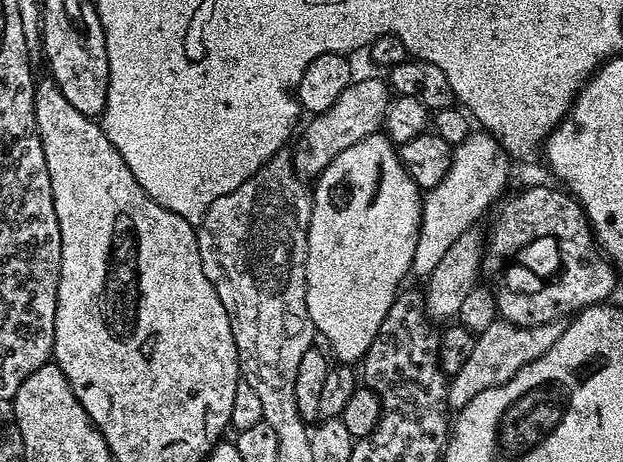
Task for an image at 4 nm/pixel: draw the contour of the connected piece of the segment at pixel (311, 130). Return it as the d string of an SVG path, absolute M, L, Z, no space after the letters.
M381 77L356 79L343 90L327 112L314 115L305 128L292 155L293 166L298 174L311 180L320 177L322 171L329 167L331 160L339 156L345 148L357 143L366 136L376 133L384 123L386 108L391 101L391 90L388 83Z

